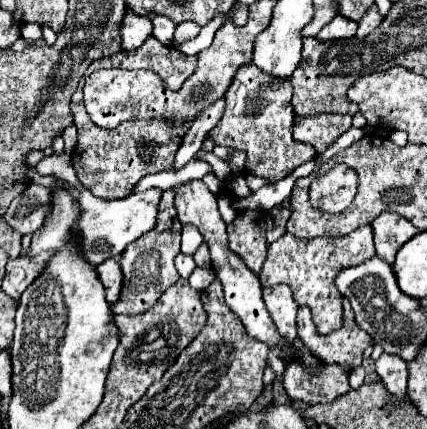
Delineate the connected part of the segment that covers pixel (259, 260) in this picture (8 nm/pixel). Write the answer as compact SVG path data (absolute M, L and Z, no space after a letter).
M258 210L236 212L234 222L228 224L228 248L240 256L254 274L260 272L268 254L268 246L264 220Z

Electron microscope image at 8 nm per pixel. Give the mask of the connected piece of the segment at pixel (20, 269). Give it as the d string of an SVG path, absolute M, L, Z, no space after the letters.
M42 252L36 258L20 256L20 258L8 260L8 264L6 264L6 276L4 276L4 282L2 282L2 290L14 302L18 302L22 292L32 284L32 280L36 280L36 276L42 274L42 270L46 268L50 256L52 256L52 252Z

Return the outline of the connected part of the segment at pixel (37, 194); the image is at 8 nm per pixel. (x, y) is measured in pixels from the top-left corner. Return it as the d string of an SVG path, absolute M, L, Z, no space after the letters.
M30 184L26 192L22 192L8 206L4 220L20 234L36 232L50 214L50 204L52 204L52 190L38 184Z

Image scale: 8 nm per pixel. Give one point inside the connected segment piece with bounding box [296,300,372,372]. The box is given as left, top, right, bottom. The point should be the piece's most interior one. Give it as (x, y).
(345, 346)

